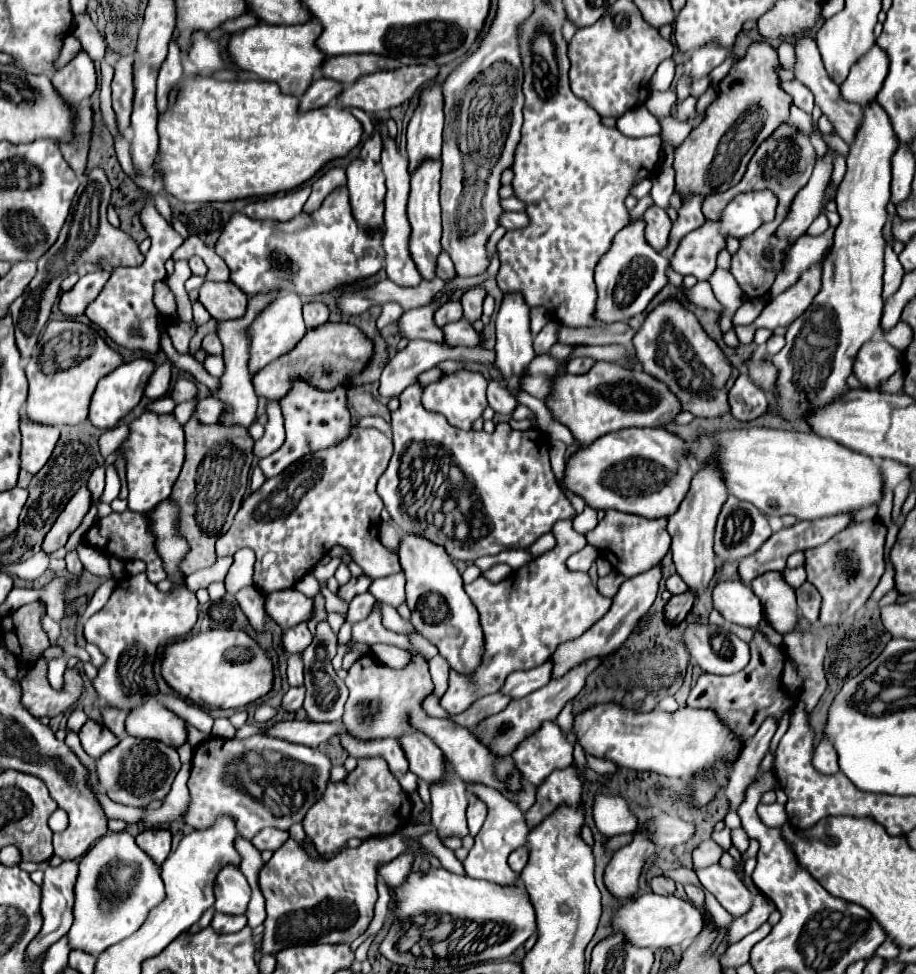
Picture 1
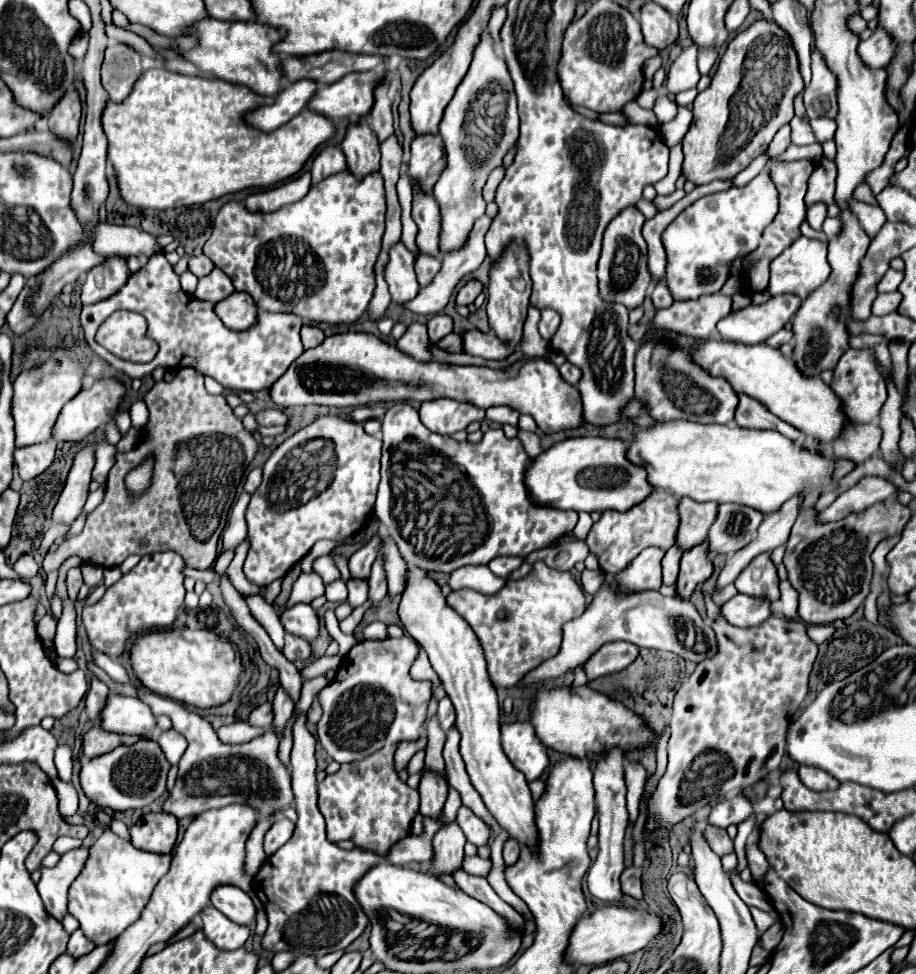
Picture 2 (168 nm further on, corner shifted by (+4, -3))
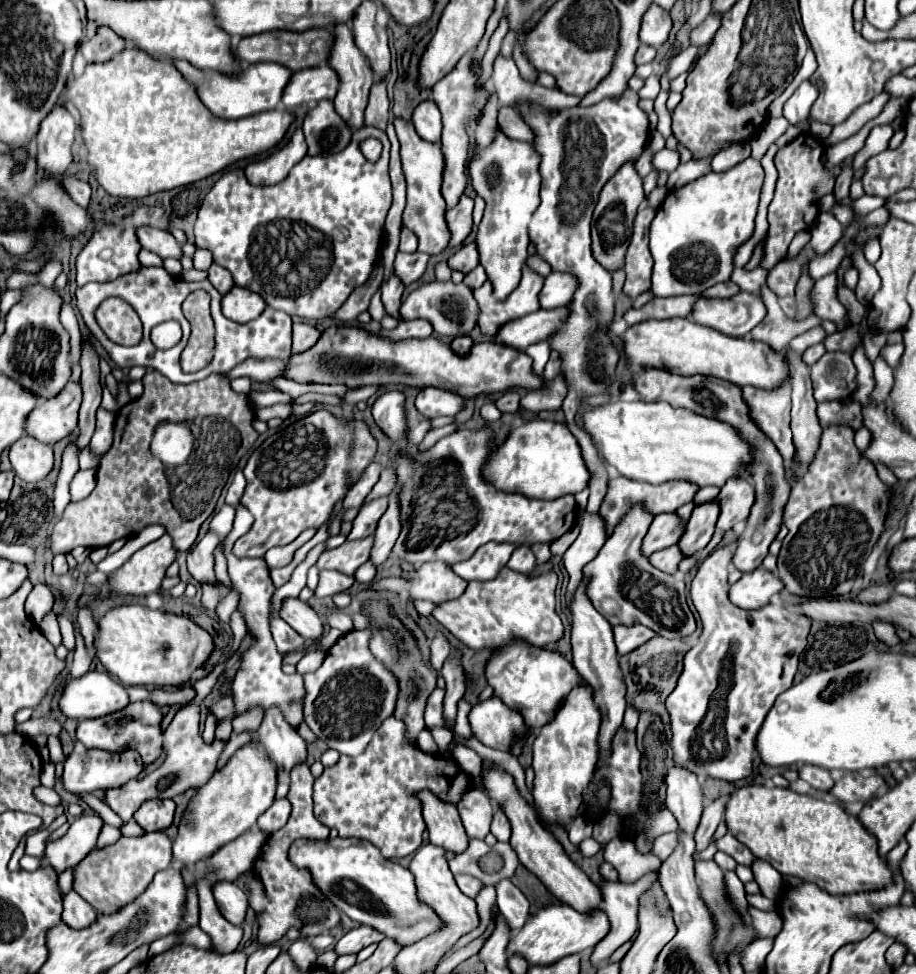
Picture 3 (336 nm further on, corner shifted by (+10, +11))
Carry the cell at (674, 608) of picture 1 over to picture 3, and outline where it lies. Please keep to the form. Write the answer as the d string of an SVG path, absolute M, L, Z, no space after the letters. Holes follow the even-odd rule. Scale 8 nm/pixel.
M708 501L704 505L694 507L692 517L686 525L686 533L682 533L682 541L678 541L678 547L682 549L684 557L694 555L696 551L704 549L708 541L712 539L716 519L718 519L718 505L714 501Z

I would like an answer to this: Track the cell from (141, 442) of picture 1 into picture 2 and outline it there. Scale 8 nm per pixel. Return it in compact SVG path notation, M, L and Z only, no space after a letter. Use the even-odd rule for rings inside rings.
M146 461L140 467L136 467L134 471L130 471L126 483L128 483L128 489L132 495L140 495L148 489L148 483L152 479L152 467L154 467L154 463Z

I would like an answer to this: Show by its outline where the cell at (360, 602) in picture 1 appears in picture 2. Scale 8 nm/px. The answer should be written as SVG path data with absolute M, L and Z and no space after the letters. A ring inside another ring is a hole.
M350 577L346 585L348 585L348 603L352 605L352 609L360 607L368 599L368 581Z

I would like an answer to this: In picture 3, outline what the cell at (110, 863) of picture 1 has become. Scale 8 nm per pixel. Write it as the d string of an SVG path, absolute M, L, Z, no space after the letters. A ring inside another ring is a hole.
M144 833L140 837L120 837L116 843L94 849L74 867L72 889L90 905L98 915L116 913L138 897L154 879L154 875L172 865L172 843L166 833Z

